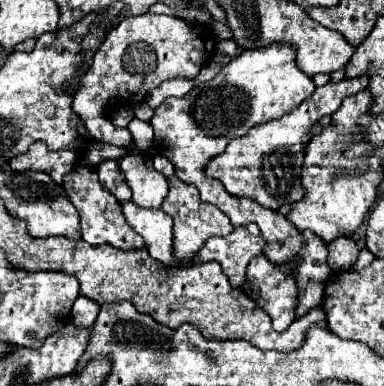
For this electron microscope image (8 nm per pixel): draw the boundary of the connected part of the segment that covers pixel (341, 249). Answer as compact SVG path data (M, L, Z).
M341 237L341 239L333 241L331 245L327 245L327 251L329 251L329 265L333 271L353 267L357 261L357 255L359 255L355 241L349 237L347 239Z

